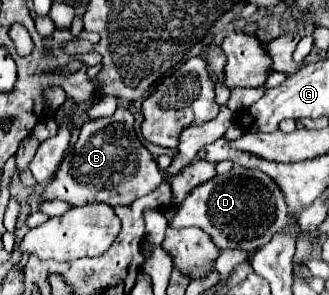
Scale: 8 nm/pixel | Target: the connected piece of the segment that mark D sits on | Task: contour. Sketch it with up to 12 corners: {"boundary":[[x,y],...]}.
{"boundary":[[257,169],[197,185],[173,227],[255,251],[293,225]]}

